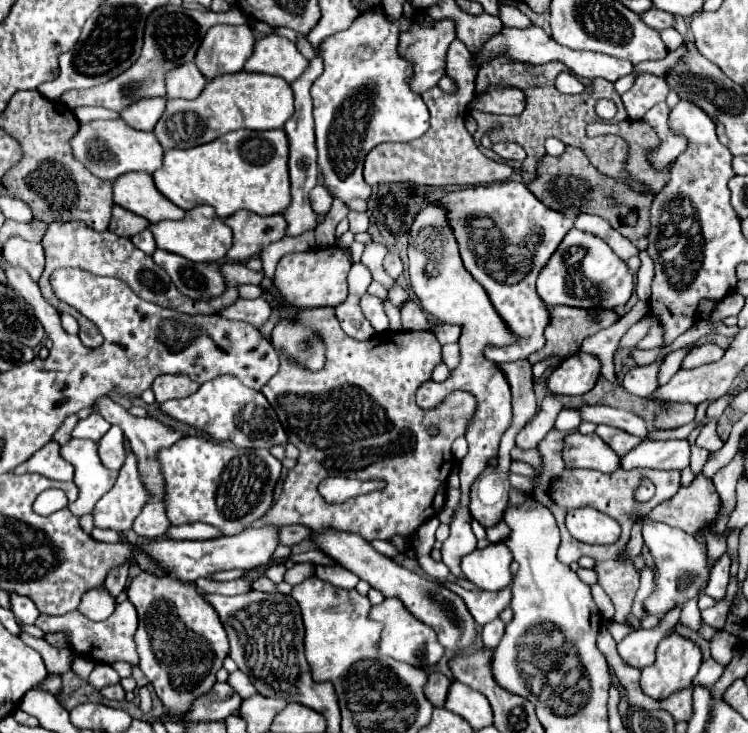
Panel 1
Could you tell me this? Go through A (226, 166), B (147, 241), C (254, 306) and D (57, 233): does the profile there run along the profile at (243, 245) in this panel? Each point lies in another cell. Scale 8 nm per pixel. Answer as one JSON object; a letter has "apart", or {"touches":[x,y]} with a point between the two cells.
{"A":{"touches":[253,212]},"B":"apart","C":"apart","D":{"touches":[235,261]}}

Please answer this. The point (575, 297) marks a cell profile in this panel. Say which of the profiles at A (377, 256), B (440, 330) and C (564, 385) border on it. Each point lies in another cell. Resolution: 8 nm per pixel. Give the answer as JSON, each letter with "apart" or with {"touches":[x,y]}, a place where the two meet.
{"A":"apart","B":"apart","C":"apart"}

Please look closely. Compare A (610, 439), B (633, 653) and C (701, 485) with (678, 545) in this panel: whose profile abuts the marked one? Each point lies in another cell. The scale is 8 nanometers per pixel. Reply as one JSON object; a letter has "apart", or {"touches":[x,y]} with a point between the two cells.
{"A":"apart","B":{"touches":[669,609]},"C":{"touches":[670,525]}}

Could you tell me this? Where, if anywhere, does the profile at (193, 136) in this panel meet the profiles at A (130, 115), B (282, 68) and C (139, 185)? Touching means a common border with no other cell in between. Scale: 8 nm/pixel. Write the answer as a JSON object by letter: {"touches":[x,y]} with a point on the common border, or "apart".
{"A":{"touches":[161,115]},"B":{"touches":[268,74]},"C":"apart"}

